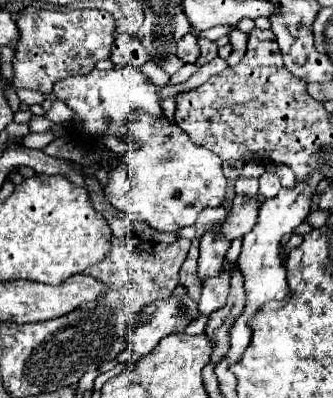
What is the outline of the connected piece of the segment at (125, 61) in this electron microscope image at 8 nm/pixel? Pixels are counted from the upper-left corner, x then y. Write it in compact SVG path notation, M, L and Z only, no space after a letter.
M124 33L124 35L116 37L116 41L112 45L110 59L116 65L142 67L146 61L150 61L150 55L148 55L148 51L144 49L144 45L140 43L140 39L136 35Z

